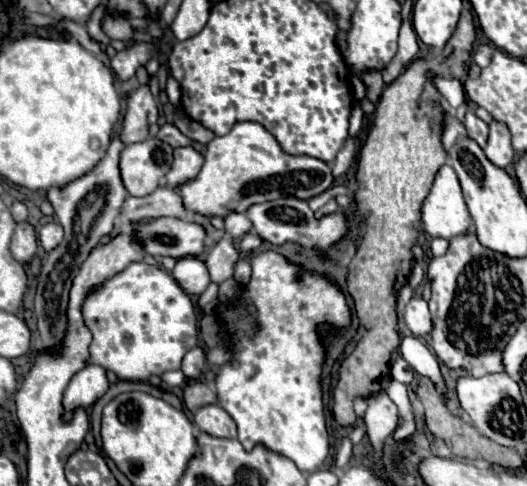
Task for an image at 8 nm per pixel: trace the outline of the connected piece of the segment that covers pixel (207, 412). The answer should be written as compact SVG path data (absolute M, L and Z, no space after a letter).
M217 404L199 408L195 412L193 422L205 434L211 434L217 438L237 438L237 426L235 426L233 418Z

